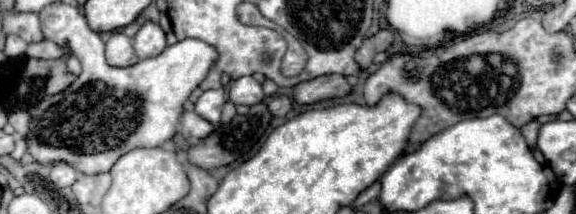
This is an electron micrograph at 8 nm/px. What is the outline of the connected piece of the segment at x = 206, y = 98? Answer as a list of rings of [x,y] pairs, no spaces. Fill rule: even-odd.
[[[212,89],[212,91],[204,91],[200,95],[200,99],[194,105],[194,111],[204,117],[210,123],[218,123],[220,121],[220,113],[222,113],[222,105],[224,105],[224,89]]]

